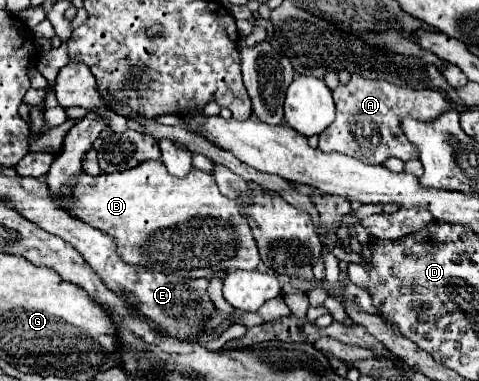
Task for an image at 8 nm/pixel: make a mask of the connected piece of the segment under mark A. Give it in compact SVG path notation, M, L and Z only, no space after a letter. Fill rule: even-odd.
M352 75L348 85L338 85L334 91L336 121L320 133L318 149L324 153L342 153L356 157L368 165L380 165L390 157L410 161L418 159L418 149L406 139L402 131L402 119L412 117L422 123L432 123L442 113L450 111L452 105L440 91L432 89L406 89L388 81L370 81L360 75Z

